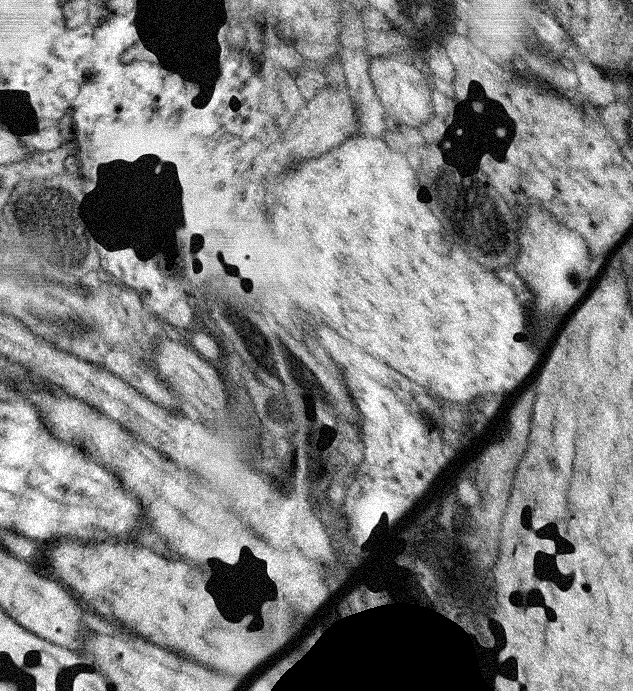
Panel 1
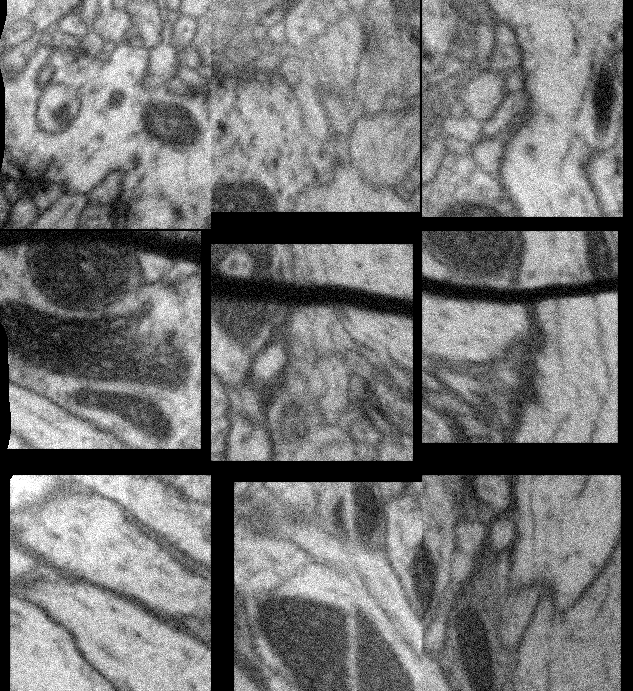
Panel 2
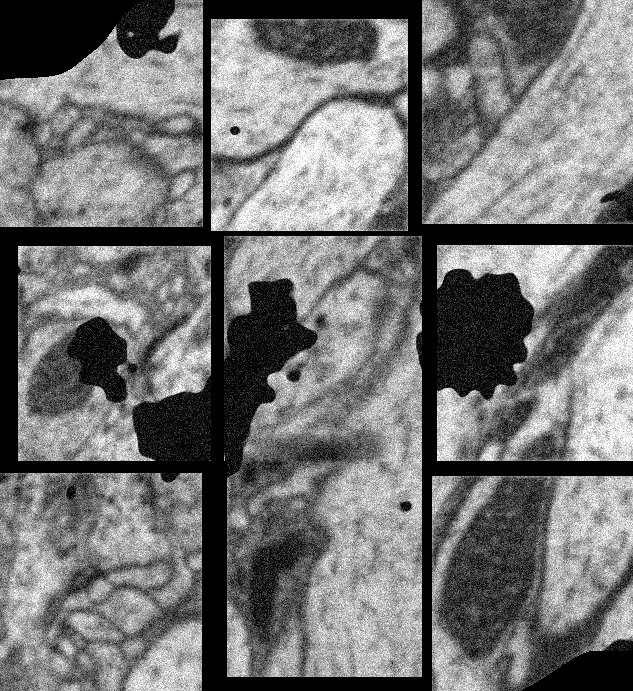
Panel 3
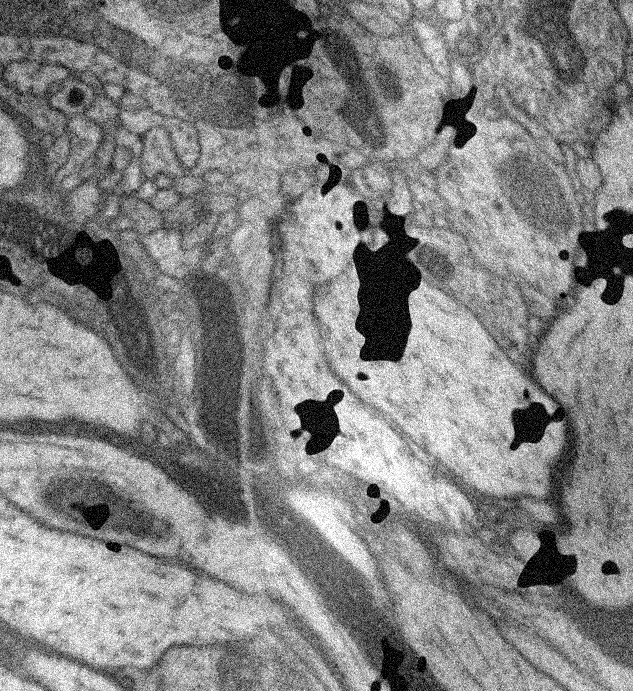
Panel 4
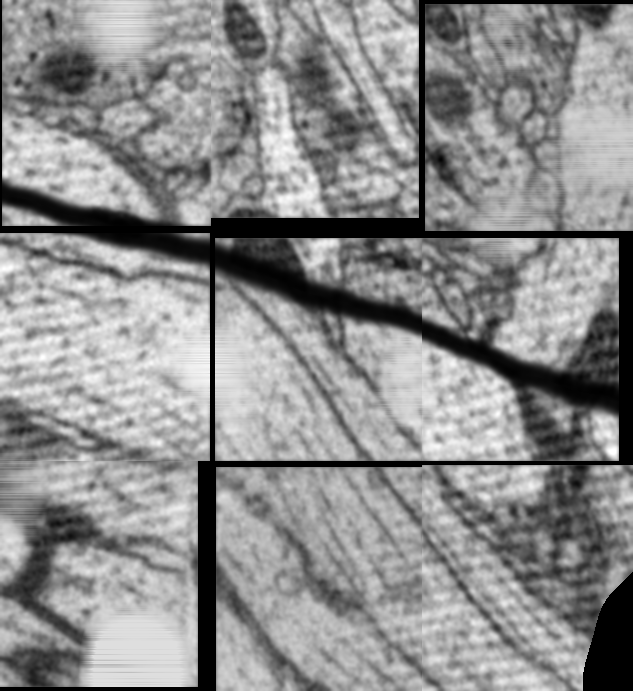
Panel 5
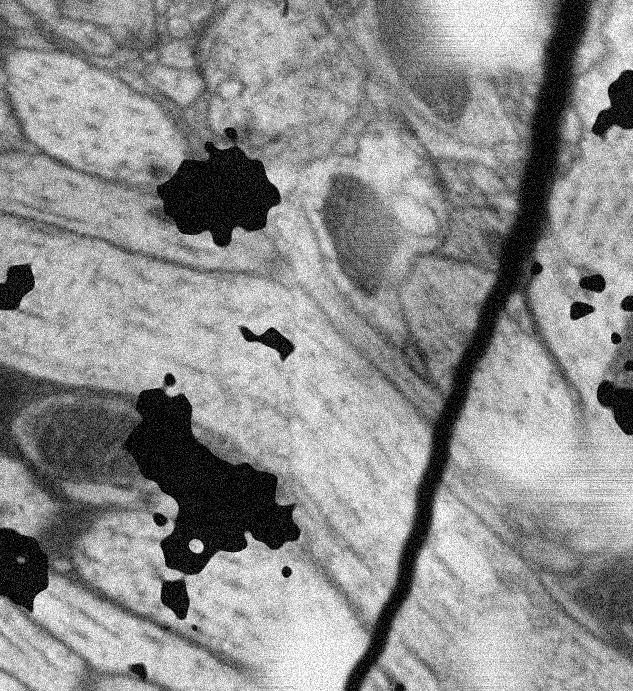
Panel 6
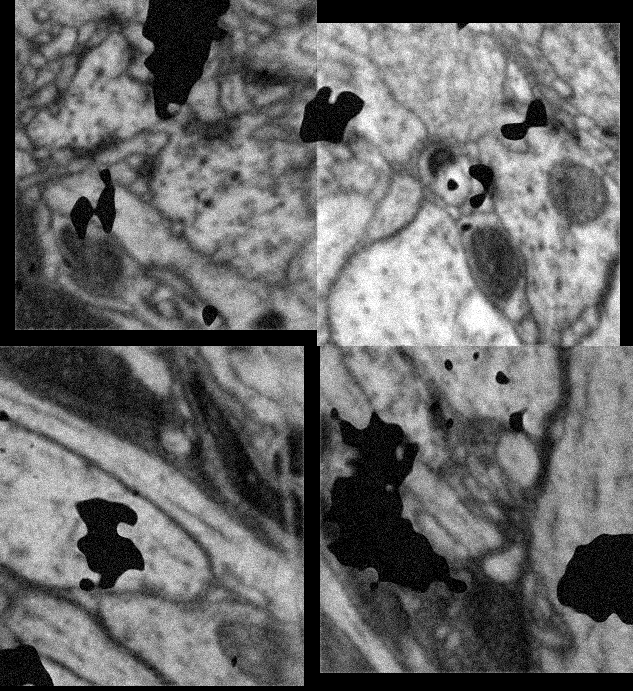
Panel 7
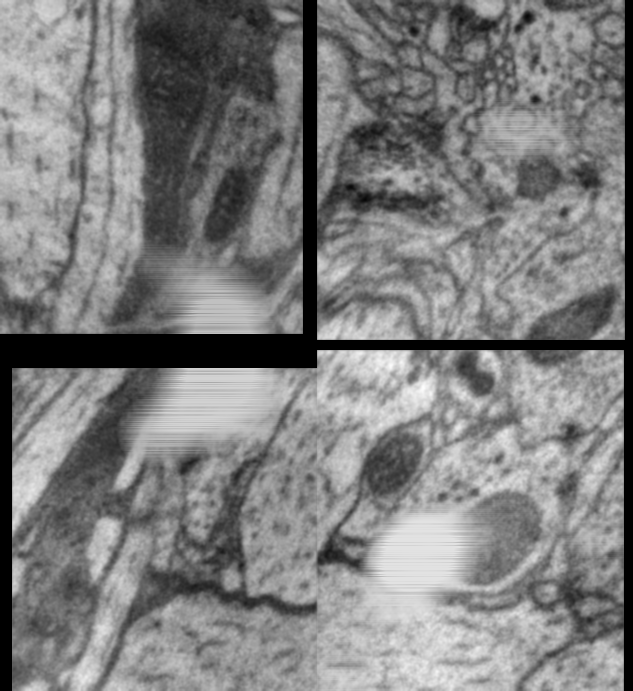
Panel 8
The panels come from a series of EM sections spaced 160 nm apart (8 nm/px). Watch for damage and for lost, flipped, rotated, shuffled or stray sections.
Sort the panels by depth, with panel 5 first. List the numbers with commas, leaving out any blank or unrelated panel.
5, 6, 3, 4, 8, 7, 1, 2

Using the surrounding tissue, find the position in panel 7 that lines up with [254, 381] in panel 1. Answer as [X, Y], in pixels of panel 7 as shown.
[246, 423]

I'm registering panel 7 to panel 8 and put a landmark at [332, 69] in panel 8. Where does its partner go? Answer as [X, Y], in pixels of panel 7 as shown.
[130, 217]

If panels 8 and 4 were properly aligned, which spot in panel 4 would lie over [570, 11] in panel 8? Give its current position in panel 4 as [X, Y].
[72, 0]

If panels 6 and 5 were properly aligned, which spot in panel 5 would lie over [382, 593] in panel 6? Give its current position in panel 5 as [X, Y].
[298, 607]

